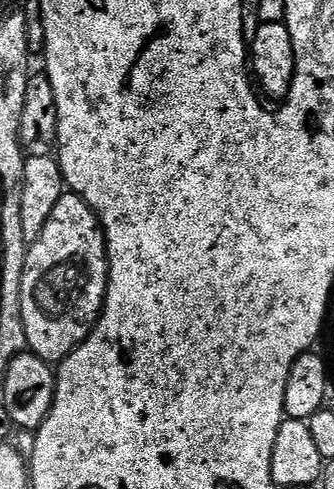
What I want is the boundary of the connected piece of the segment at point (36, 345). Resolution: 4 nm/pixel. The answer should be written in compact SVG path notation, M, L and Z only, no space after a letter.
M67 190L62 193L60 202L56 202L56 210L52 210L52 218L48 218L40 238L29 245L24 257L26 265L22 278L22 317L26 347L47 364L54 366L88 339L90 331L102 316L106 292L110 288L110 263L102 223L88 202L84 202L84 198Z

